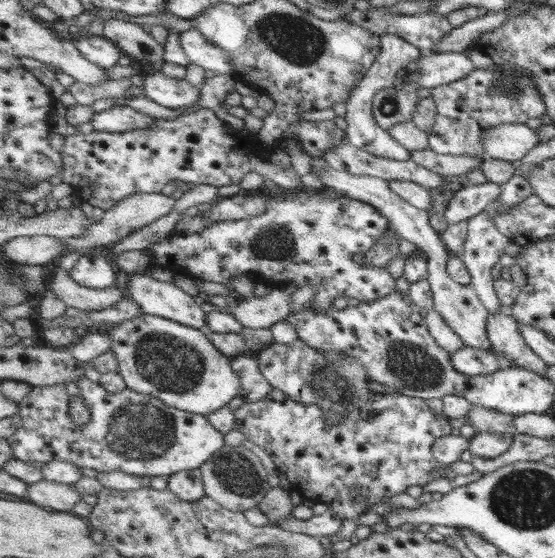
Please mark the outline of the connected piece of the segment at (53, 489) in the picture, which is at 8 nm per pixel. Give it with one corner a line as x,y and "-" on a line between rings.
44,480
29,486
25,500
34,505
53,511
72,513
72,508
83,499
73,485
59,484

